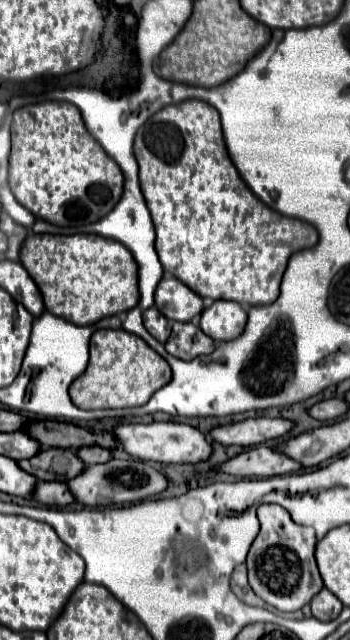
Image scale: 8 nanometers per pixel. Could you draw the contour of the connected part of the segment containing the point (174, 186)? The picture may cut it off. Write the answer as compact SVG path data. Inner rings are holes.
M201 100L165 106L139 128L133 150L139 164L141 192L155 224L155 250L163 270L179 278L201 298L235 300L243 306L271 304L279 296L279 284L289 256L315 246L319 236L309 222L269 210L269 206L247 188L227 156L219 112Z

